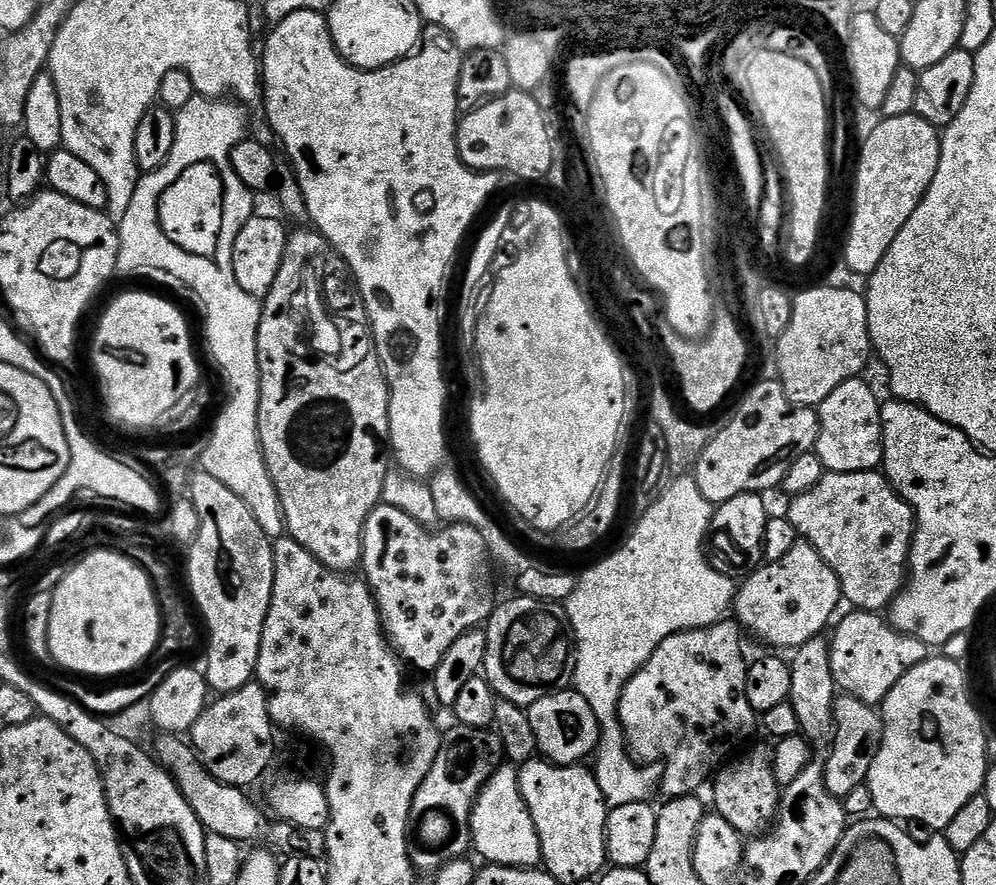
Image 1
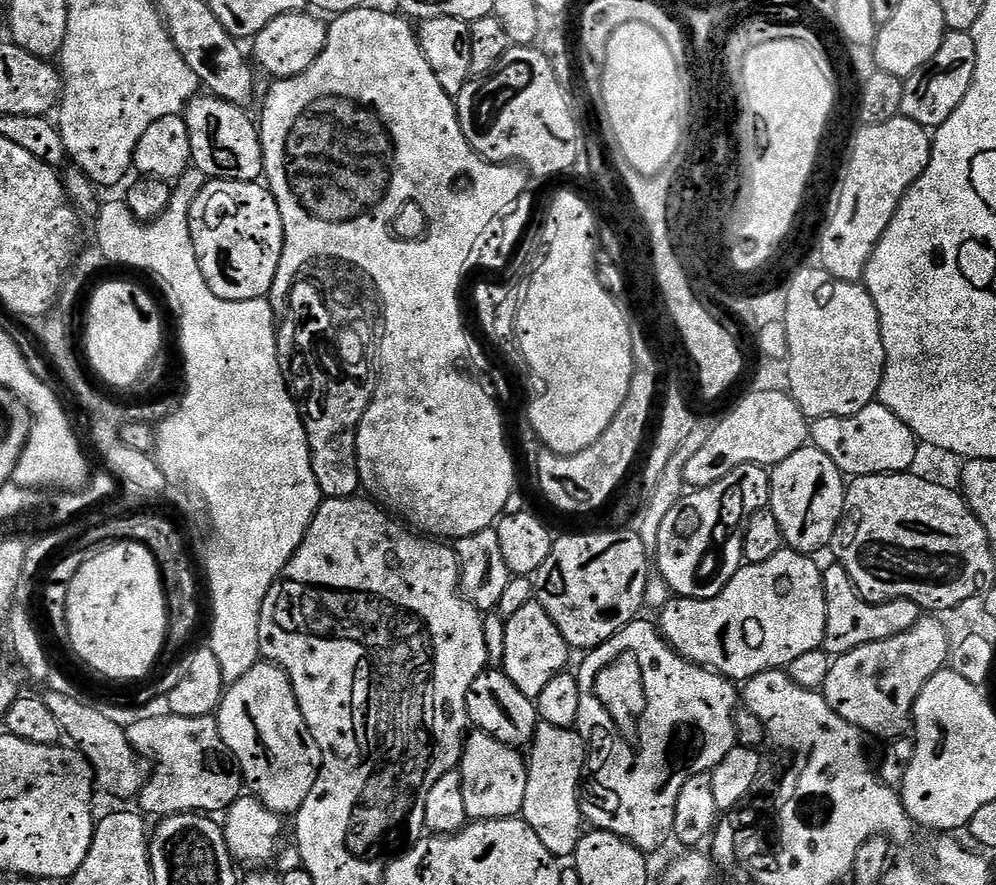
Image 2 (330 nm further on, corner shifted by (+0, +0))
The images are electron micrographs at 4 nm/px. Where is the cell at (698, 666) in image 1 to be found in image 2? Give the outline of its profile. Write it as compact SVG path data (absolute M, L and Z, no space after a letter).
M644 619L631 620L626 627L618 630L618 634L614 634L606 643L598 645L597 648L591 649L585 655L588 657L581 662L580 672L575 673L578 682L578 718L574 728L586 753L587 775L592 775L592 780L596 783L590 785L589 788L587 785L586 803L582 808L583 819L587 823L589 820L592 823L589 825L595 826L597 829L613 832L621 836L623 840L629 840L641 852L652 854L655 848L660 848L668 839L670 841L673 839L674 810L678 806L678 794L682 794L682 786L686 786L686 782L697 772L711 773L718 762L722 762L722 758L726 756L728 751L737 747L734 717L738 707L738 688L727 676L722 676L720 673L712 671L711 668L703 668L700 664L691 664L689 660L678 655L668 645L667 640L660 635L659 627L653 621L651 624L650 621Z

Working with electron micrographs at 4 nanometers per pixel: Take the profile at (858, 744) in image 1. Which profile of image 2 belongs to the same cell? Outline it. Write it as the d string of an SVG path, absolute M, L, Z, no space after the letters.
M921 618L913 628L907 628L894 638L870 642L866 646L858 646L858 650L850 650L844 656L835 657L822 694L830 707L846 722L859 728L861 733L869 737L872 735L896 738L903 733L900 731L904 727L906 729L909 727L912 707L916 705L918 694L922 694L922 686L926 686L926 682L934 678L934 674L942 671L949 660L950 637L945 625L936 618Z

